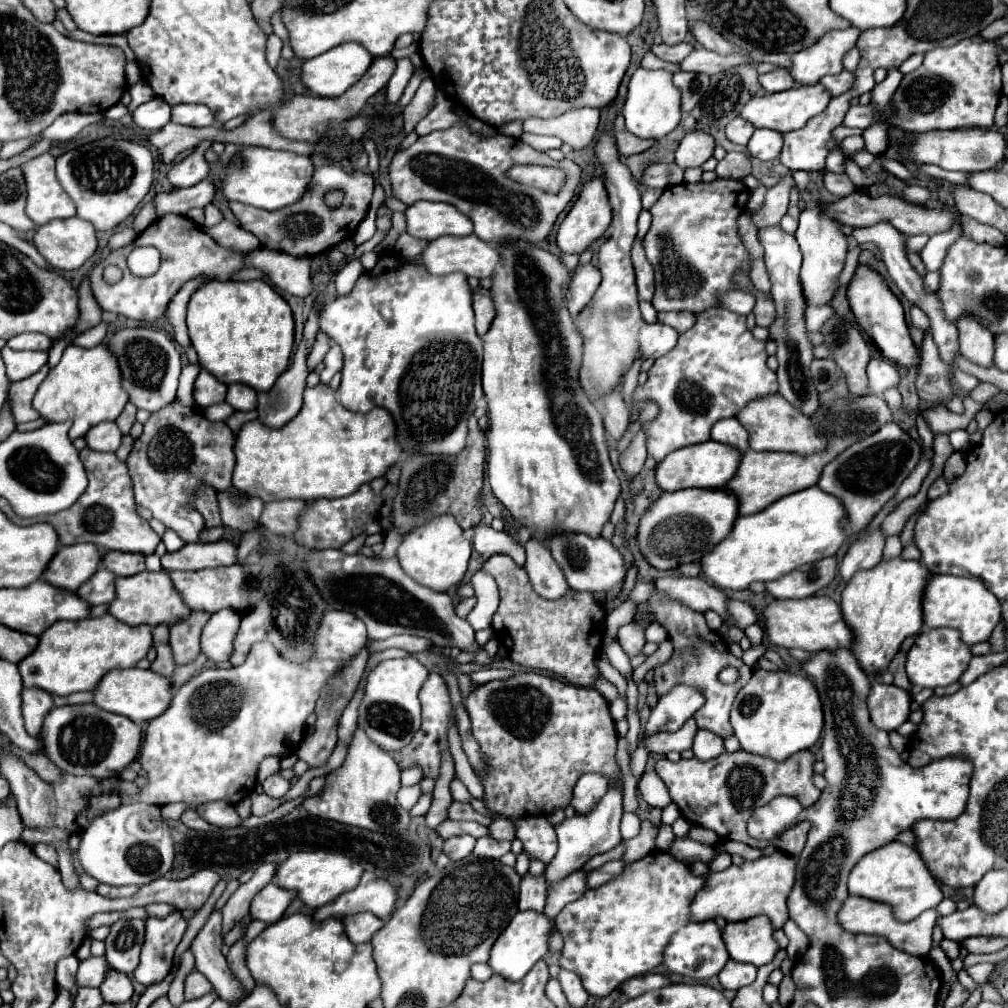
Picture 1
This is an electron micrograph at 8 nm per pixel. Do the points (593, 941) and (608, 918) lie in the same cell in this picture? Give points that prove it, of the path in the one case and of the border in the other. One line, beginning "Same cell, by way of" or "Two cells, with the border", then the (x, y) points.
Same cell, by way of (599, 929)

